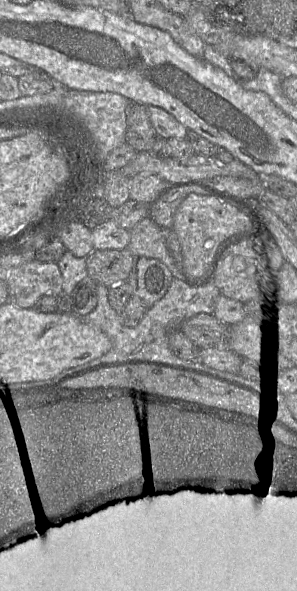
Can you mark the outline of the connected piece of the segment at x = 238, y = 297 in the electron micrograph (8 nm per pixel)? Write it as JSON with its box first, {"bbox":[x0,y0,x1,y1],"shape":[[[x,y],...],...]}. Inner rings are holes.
{"bbox":[213,238,272,303],"shape":[[[252,238],[234,244],[223,253],[213,283],[221,295],[240,303],[247,303],[263,293],[270,286],[271,281],[272,271],[260,252],[259,240]]]}

